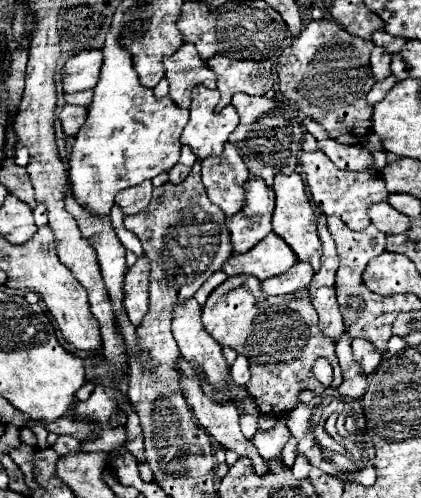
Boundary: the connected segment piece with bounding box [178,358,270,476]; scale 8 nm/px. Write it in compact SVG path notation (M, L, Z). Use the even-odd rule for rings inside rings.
M184 358L180 360L178 368L180 368L180 378L182 378L182 390L184 390L184 394L186 394L188 406L192 408L192 412L194 412L198 424L200 424L200 426L202 426L202 428L204 428L204 430L206 430L206 432L208 432L208 434L210 434L210 436L212 436L222 448L232 450L232 452L236 452L238 456L246 456L246 458L250 458L252 464L254 464L254 472L256 472L256 474L260 474L260 476L270 474L270 470L268 470L264 458L258 454L258 450L254 448L254 444L252 444L250 440L246 440L246 438L242 436L242 432L240 432L240 424L238 424L240 412L238 412L238 408L236 408L236 406L222 406L224 402L206 398L204 392L202 392L202 388L200 388L200 384L198 384L198 380L196 380L196 374L194 374L196 368L194 368L190 362L186 362Z

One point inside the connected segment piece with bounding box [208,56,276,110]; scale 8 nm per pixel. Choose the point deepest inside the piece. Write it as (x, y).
(252, 77)

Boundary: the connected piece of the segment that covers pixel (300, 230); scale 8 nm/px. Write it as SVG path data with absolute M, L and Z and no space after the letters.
M276 174L274 176L274 192L276 192L276 208L272 214L272 228L274 232L284 238L288 242L288 246L296 252L298 260L302 262L310 262L314 272L320 268L320 256L322 256L322 244L316 232L316 216L314 216L314 208L310 204L308 192L306 192L306 184L302 180L300 174Z

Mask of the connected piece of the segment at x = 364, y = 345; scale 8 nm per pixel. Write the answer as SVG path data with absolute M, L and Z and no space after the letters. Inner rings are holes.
M364 338L352 340L352 352L354 352L354 360L360 364L360 368L366 376L372 374L382 360L382 354Z

